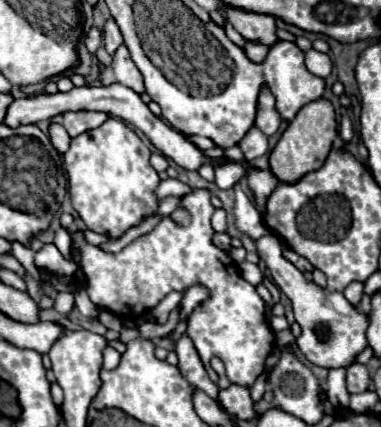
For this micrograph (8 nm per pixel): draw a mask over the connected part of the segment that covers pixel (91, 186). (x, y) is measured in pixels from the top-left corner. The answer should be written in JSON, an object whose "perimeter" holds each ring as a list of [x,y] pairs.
{"perimeter":[[[116,117],[72,139],[70,149],[64,153],[64,169],[70,181],[72,207],[88,229],[118,239],[126,229],[138,225],[144,215],[156,211],[158,199],[154,191],[160,185],[160,177],[150,165],[150,155],[142,139]]]}

